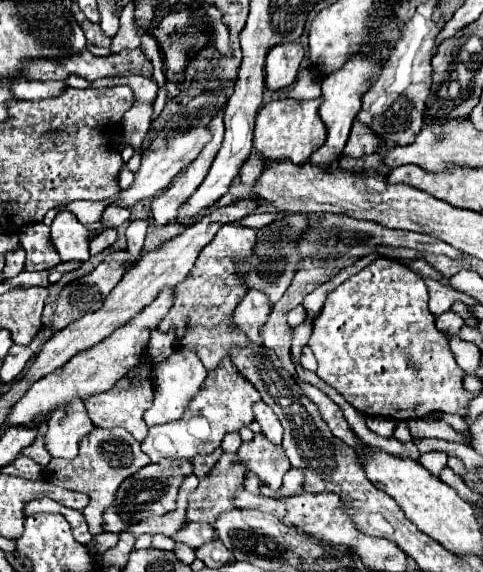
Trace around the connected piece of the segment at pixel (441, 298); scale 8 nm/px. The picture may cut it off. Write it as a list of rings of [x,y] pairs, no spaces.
[[[424,277],[424,281],[426,281],[428,291],[430,291],[430,309],[432,309],[434,317],[440,317],[442,313],[450,311],[452,303],[462,301],[462,293],[448,289],[448,287],[442,287],[442,285],[438,285],[438,281],[432,281],[428,277]]]

